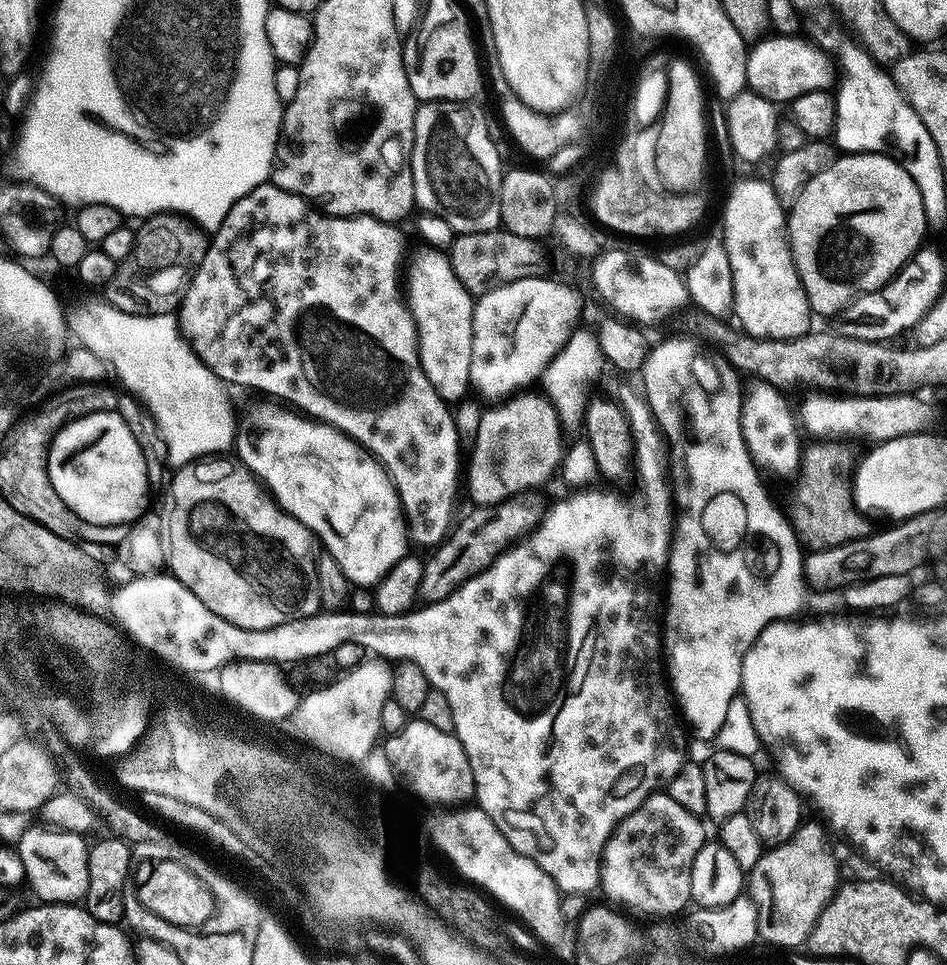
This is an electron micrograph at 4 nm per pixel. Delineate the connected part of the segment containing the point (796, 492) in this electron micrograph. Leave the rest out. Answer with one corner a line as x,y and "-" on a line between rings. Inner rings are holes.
816,442
813,448
805,447
800,458
796,485
792,488
793,496
788,500
786,515
796,531
796,539
812,550
836,547
874,532
874,526
864,517
867,515
856,507
856,497
852,495
854,459
844,444
847,443
-
807,495
844,497
841,500
811,500

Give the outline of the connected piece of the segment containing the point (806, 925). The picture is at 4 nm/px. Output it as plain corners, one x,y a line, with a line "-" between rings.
801,823
800,829
786,842
773,844
760,857
746,874
746,895
756,907
756,931
761,941
777,944
780,948
796,948
805,943
816,919
820,917
832,893
838,887
836,880
836,856
824,837
825,829
816,824

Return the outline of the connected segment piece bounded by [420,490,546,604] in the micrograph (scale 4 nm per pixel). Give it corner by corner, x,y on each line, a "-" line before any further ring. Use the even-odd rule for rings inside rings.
529,490
519,496
511,496
501,504
473,507
473,512
457,528
455,525
445,540
435,545
433,552
436,553
424,560
420,596
426,598
428,604
437,604
455,588
460,588
470,578
486,571
504,552
531,536
546,513
546,503
540,494
539,491

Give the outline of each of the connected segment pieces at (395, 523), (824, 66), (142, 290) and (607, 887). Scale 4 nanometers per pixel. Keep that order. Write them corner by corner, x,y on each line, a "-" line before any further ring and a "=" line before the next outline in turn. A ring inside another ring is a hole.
270,408
252,412
244,421
241,419
235,429
235,455
241,464
263,481
273,500
284,511
303,520
313,537
322,545
323,551
329,552
334,562
342,566
342,574
346,574
349,584
376,586
409,551
408,525
396,487
392,485
384,465
339,428
290,412
278,412
=
772,34
753,43
748,54
747,87
777,106
787,105
814,90
831,89
838,80
838,68
833,57
823,47
800,39
799,35
=
157,212
143,221
144,232
136,232
136,248
116,265
112,281
122,286
128,298
138,298
142,316
166,315
179,309
182,293
196,267
208,252
209,237
195,220
175,212
=
667,791
653,792
635,810
617,821
616,828
604,843
604,854
600,857
602,892
613,900
608,899
613,905
629,913
641,912
642,915
654,916
653,918
669,918
668,916
674,915
675,912
682,911
692,900
690,874
694,858
706,842
703,823
705,824
705,821
686,810
686,806
678,806
678,802
674,802
674,798
670,798

